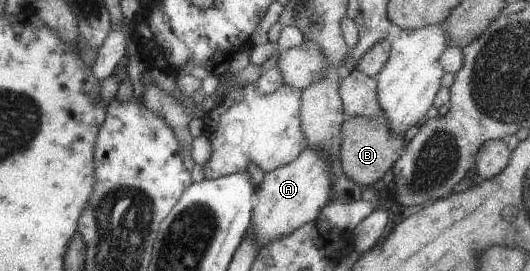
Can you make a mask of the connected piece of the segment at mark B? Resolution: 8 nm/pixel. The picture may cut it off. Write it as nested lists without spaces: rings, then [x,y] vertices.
[[[383,116],[378,117],[347,117],[341,127],[340,162],[343,173],[353,183],[361,187],[372,186],[381,179],[388,169],[402,156],[403,135],[396,136],[389,130]]]

